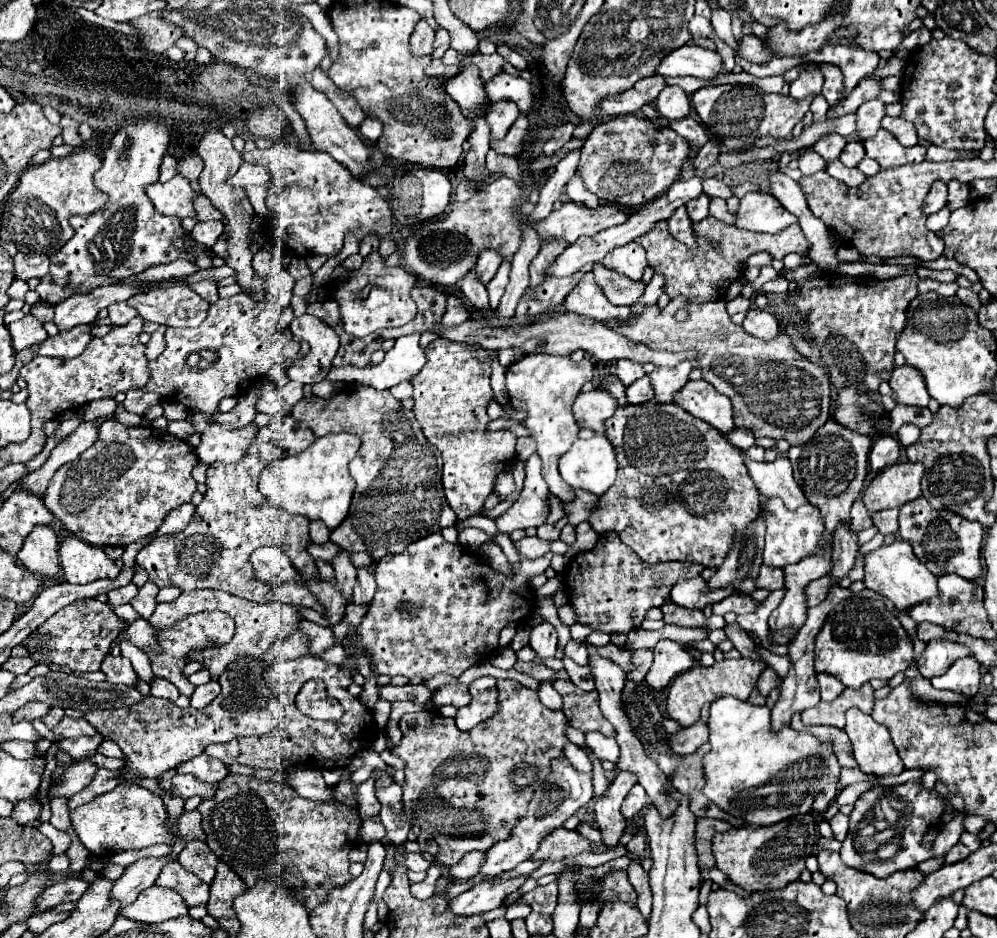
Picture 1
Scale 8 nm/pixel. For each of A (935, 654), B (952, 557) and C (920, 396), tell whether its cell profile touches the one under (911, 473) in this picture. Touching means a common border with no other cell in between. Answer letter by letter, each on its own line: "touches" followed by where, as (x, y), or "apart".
A: apart
B: touches (910, 501)
C: apart

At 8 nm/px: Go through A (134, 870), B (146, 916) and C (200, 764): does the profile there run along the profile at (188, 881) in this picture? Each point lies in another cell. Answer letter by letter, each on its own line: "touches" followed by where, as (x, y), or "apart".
A: touches (161, 870)
B: touches (175, 891)
C: apart

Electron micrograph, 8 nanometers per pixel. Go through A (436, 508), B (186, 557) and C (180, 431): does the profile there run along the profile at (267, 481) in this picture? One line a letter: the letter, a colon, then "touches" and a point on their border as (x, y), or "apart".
A: touches (348, 469)
B: touches (267, 498)
C: apart

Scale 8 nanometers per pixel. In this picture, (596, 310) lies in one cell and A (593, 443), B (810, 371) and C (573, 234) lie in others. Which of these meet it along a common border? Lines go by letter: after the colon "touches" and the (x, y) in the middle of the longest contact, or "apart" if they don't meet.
A: apart
B: touches (619, 320)
C: apart

